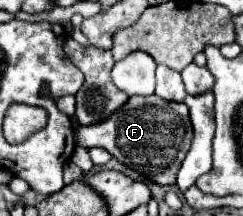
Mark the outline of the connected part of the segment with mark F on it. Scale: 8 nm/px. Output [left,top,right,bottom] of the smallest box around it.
[75,96,193,186]

